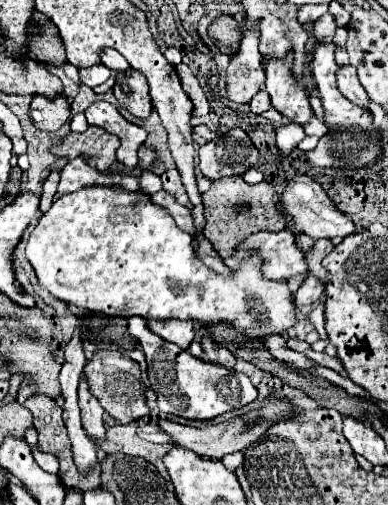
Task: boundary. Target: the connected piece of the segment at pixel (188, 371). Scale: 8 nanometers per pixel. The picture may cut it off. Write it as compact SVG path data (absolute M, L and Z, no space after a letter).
M142 317L128 319L128 333L142 345L148 363L150 389L158 395L160 411L186 419L214 419L226 411L240 409L258 397L256 387L244 373L236 373L234 369L224 369L214 363L204 363L202 359L192 357L188 351L162 341L146 327Z

